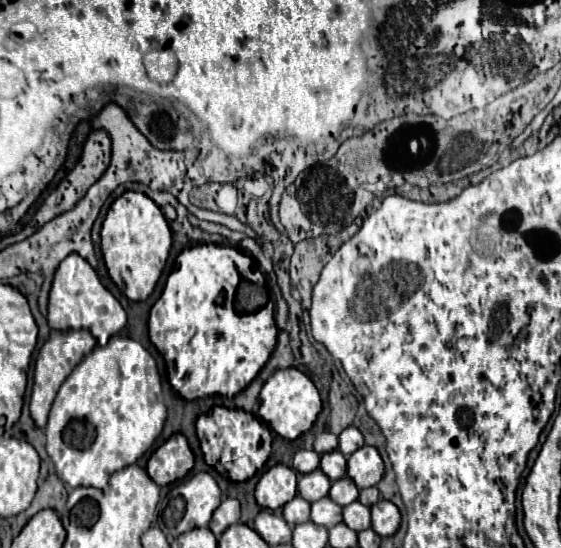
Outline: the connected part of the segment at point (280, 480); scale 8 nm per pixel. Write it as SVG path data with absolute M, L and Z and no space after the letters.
M286 465L268 469L256 485L256 501L266 509L280 509L296 497L296 473Z

